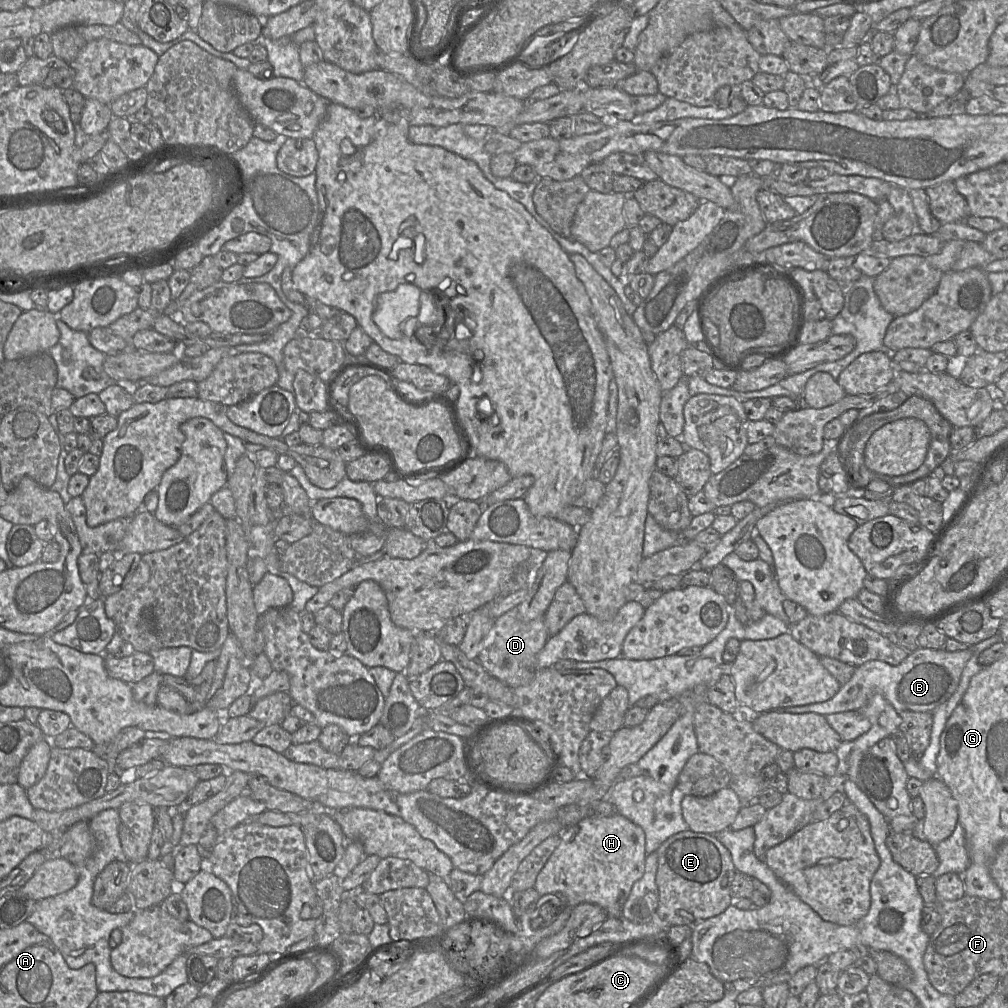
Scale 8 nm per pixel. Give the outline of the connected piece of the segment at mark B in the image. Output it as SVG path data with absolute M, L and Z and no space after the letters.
M919 647L896 666L881 660L867 661L855 668L848 682L829 700L802 706L778 708L782 713L802 714L813 712L823 716L832 713L857 711L874 694L881 694L898 711L904 710L933 712L946 702L957 690L962 671L972 656L971 648L957 651Z

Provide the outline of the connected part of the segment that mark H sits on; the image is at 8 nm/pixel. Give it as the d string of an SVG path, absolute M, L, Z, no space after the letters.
M619 813L586 817L562 831L560 843L539 872L534 888L540 896L562 893L572 907L592 903L602 907L608 917L621 917L633 884L644 874L645 841L643 829Z

